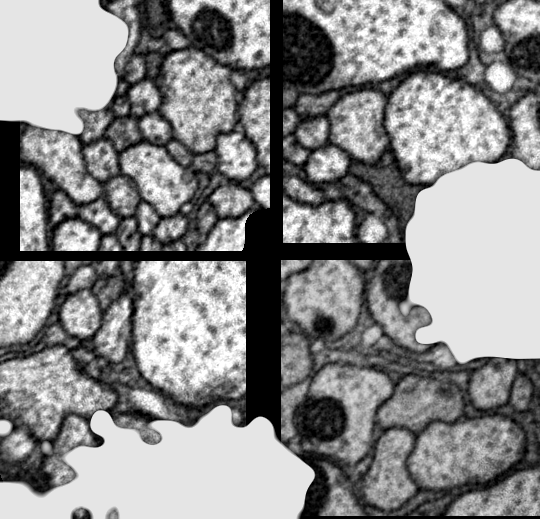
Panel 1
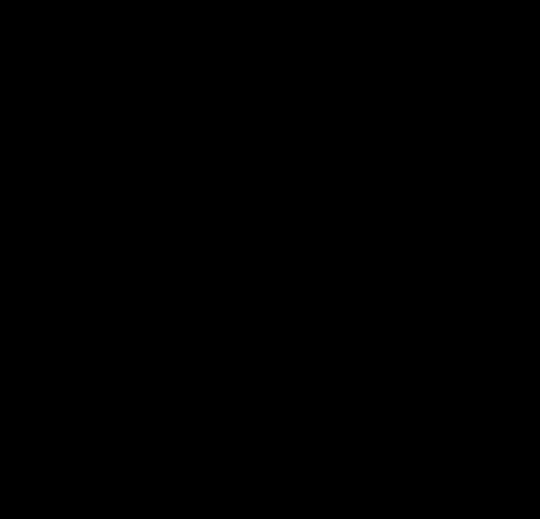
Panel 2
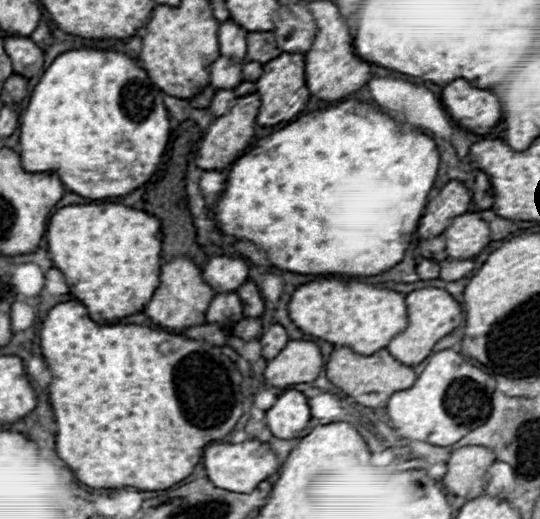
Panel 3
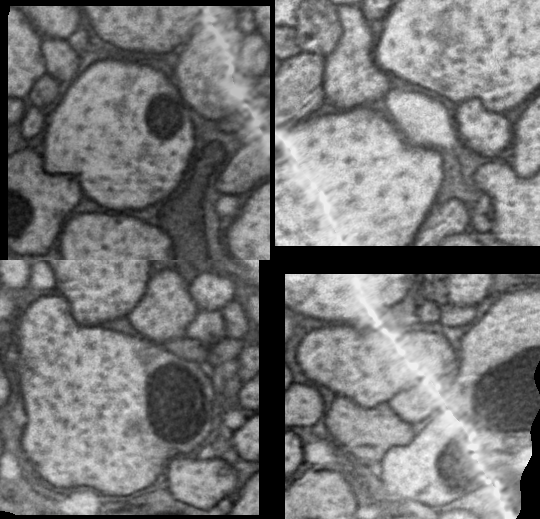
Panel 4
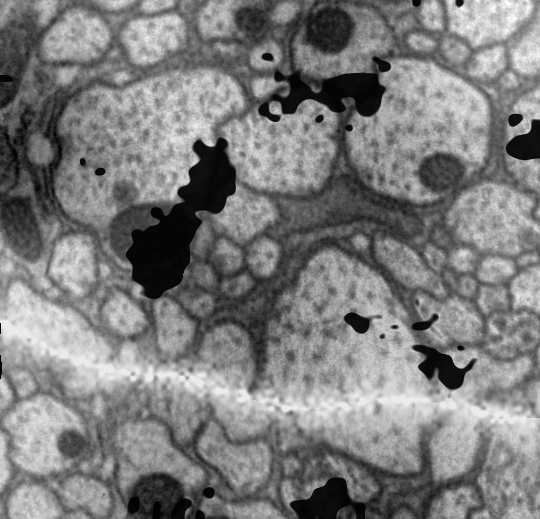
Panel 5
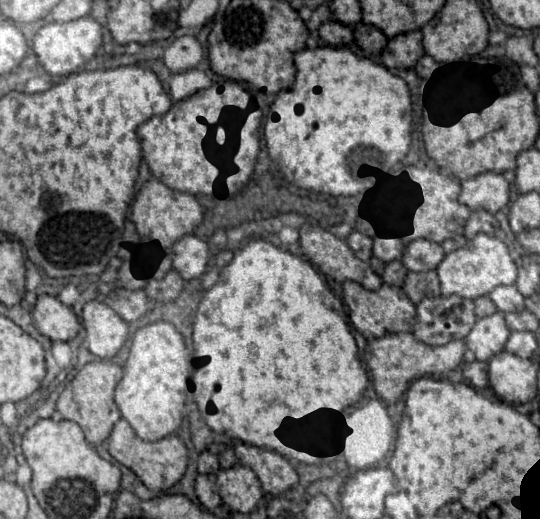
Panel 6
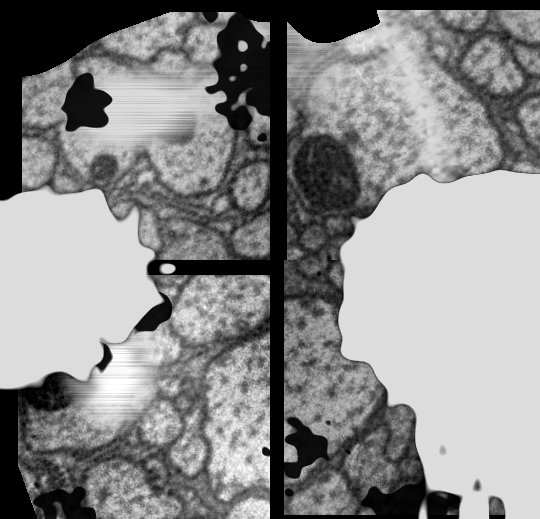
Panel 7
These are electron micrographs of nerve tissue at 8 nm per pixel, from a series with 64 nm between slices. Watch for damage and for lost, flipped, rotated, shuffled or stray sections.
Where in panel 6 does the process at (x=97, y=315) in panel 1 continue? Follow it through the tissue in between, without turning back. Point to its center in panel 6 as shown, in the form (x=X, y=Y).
(x=240, y=489)

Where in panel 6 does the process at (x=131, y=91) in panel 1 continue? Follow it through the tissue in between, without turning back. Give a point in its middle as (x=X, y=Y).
(x=387, y=248)

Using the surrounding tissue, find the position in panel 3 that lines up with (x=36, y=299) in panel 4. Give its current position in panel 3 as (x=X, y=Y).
(x=51, y=306)

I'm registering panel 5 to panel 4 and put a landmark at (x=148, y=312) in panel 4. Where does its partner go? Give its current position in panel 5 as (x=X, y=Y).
(x=238, y=197)

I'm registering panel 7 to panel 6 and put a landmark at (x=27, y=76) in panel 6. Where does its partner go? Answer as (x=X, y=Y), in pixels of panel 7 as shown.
(x=449, y=45)

